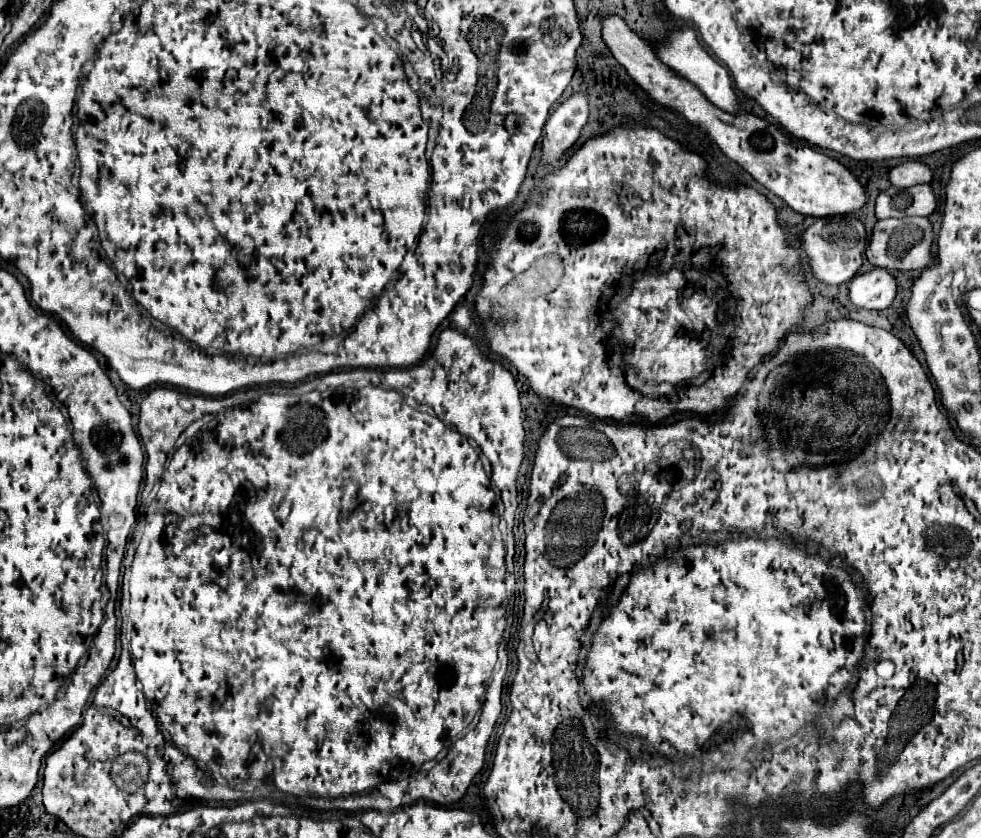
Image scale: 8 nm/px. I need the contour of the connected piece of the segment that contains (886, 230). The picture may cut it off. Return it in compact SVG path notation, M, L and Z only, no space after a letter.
M886 218L878 220L870 244L866 248L866 258L872 266L884 270L922 270L934 264L932 258L932 226L928 218Z

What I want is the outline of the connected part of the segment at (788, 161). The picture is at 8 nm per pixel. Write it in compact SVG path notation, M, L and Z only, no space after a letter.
M606 16L602 20L602 40L610 48L612 56L626 68L630 78L640 88L644 88L652 100L658 100L658 104L666 104L668 108L682 112L682 116L686 116L686 120L690 120L692 124L702 124L702 128L710 132L710 138L730 160L740 164L754 180L780 196L796 212L824 218L848 214L860 210L866 204L864 188L838 160L810 148L808 144L792 140L778 126L770 124L764 118L746 112L738 116L718 112L718 108L702 100L702 94L696 88L690 88L686 80L678 80L678 76L674 76L674 72L670 72L670 68L666 68L654 56L652 48L636 32L632 32L620 16Z

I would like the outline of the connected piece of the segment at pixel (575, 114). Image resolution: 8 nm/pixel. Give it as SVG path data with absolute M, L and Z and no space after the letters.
M574 94L560 104L544 128L546 134L542 140L542 160L558 162L564 152L576 144L586 120L588 100L584 94Z

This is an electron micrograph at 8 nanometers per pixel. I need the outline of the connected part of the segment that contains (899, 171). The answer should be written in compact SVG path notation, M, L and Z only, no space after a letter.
M902 162L888 172L888 182L896 188L910 188L932 180L932 170L922 162Z

